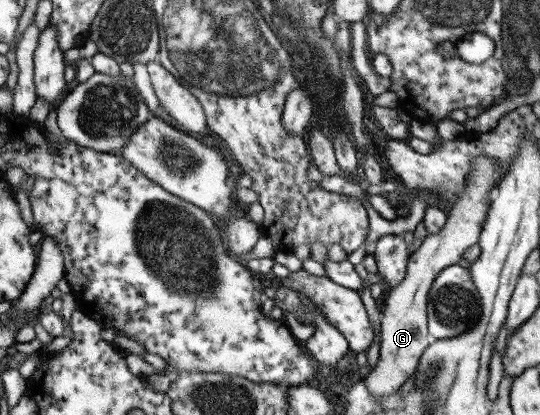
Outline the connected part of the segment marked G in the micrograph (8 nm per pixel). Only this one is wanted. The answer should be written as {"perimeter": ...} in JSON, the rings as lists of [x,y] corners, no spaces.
{"perimeter":[[[478,155],[474,159],[470,175],[466,178],[468,184],[462,189],[458,201],[453,203],[452,209],[447,212],[446,224],[439,233],[427,235],[417,251],[410,255],[403,281],[400,281],[397,287],[393,287],[389,291],[388,299],[385,299],[385,309],[381,313],[378,362],[375,367],[365,371],[363,378],[370,395],[383,397],[395,393],[416,371],[421,354],[432,340],[428,332],[428,291],[440,271],[457,264],[464,258],[465,249],[477,246],[479,243],[489,203],[501,181],[496,159],[488,155]]]}

